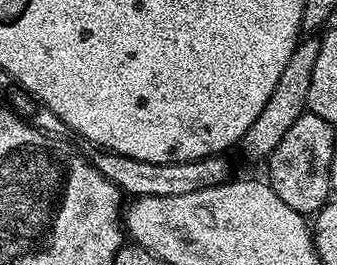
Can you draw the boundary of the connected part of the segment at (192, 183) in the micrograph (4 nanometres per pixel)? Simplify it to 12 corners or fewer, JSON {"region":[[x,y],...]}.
{"region":[[222,155],[144,163],[88,156],[130,199],[192,195],[232,177]]}

